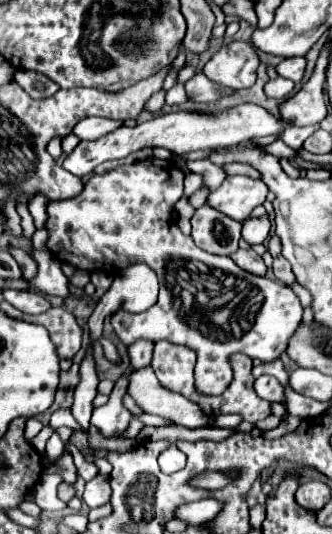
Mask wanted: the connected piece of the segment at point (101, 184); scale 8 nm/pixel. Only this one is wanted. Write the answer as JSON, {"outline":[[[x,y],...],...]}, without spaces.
{"outline":[[[157,157],[117,167],[105,175],[93,175],[81,195],[65,201],[55,201],[47,205],[47,231],[49,241],[47,249],[59,257],[59,261],[71,263],[81,271],[109,271],[117,273],[133,263],[147,263],[159,277],[159,301],[147,309],[145,313],[131,315],[125,311],[117,311],[111,315],[111,325],[125,347],[135,343],[137,339],[145,339],[151,343],[169,341],[173,345],[189,347],[197,353],[199,373],[195,373],[195,381],[201,393],[205,395],[221,395],[231,381],[231,365],[229,357],[233,353],[245,353],[251,359],[273,361],[277,359],[285,347],[297,325],[301,323],[303,307],[295,293],[279,281],[269,277],[259,277],[243,271],[233,263],[227,255],[215,255],[199,249],[191,237],[185,237],[173,215],[175,203],[183,195],[183,175],[181,169],[173,161],[163,161]]]}

